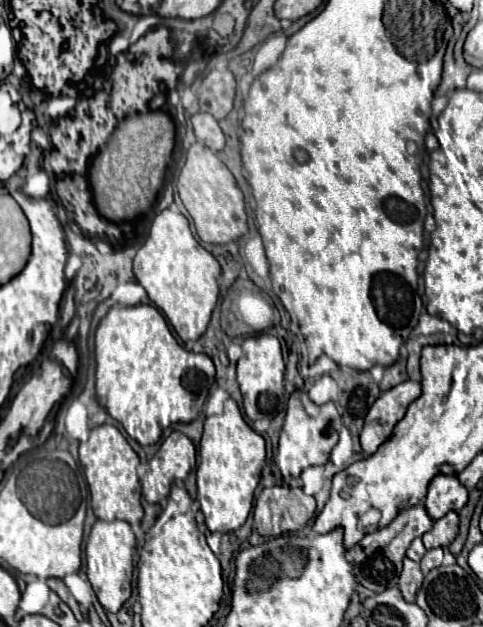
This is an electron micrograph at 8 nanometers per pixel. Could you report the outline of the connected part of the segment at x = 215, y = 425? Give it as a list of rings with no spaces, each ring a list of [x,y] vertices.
[[[234,398],[226,400],[222,414],[206,418],[199,443],[196,483],[200,510],[212,532],[232,532],[246,522],[254,504],[254,490],[260,482],[264,458],[264,438],[246,424]]]

